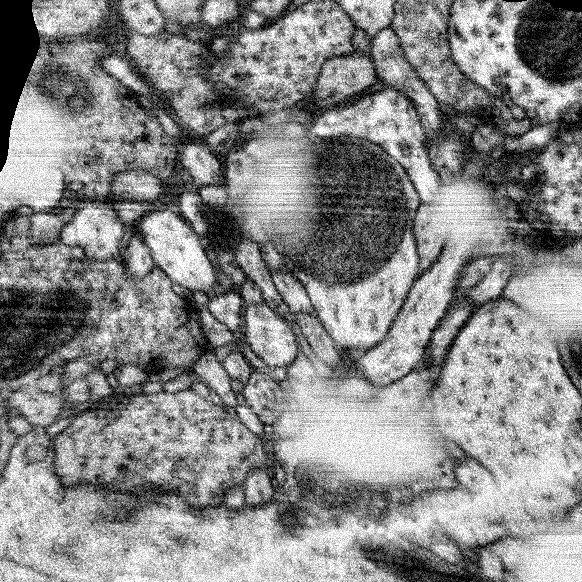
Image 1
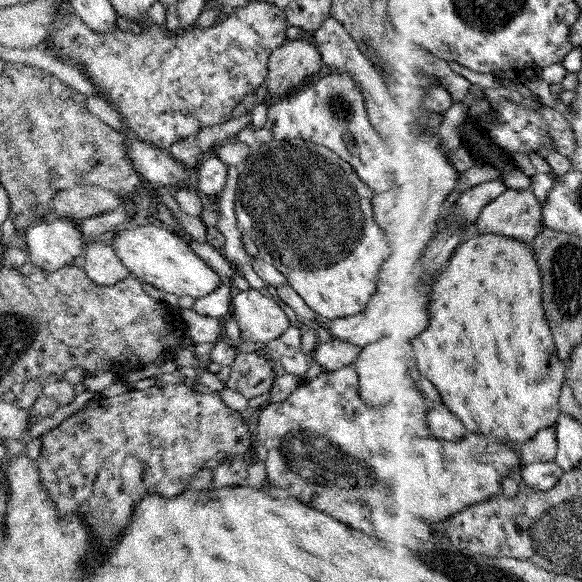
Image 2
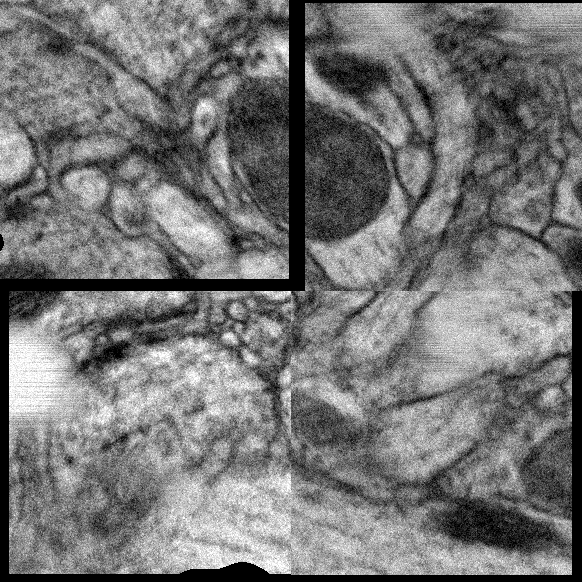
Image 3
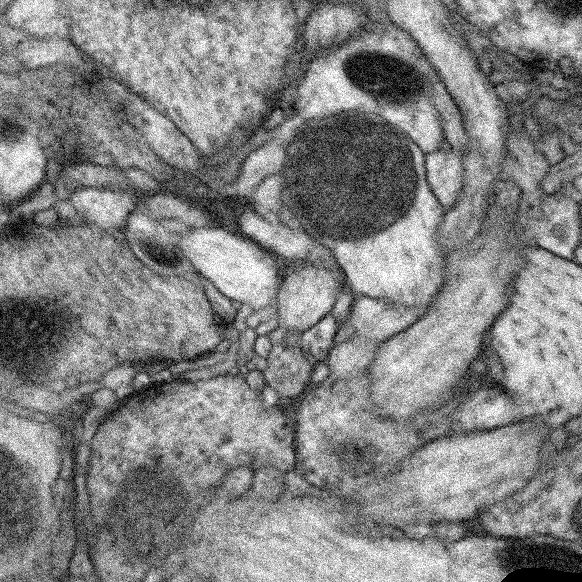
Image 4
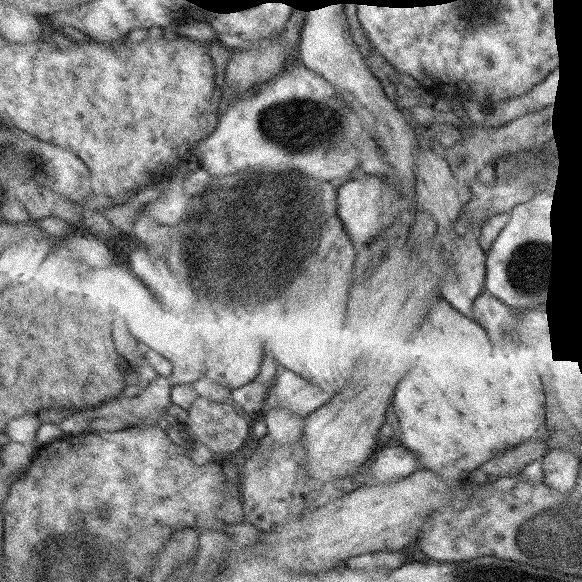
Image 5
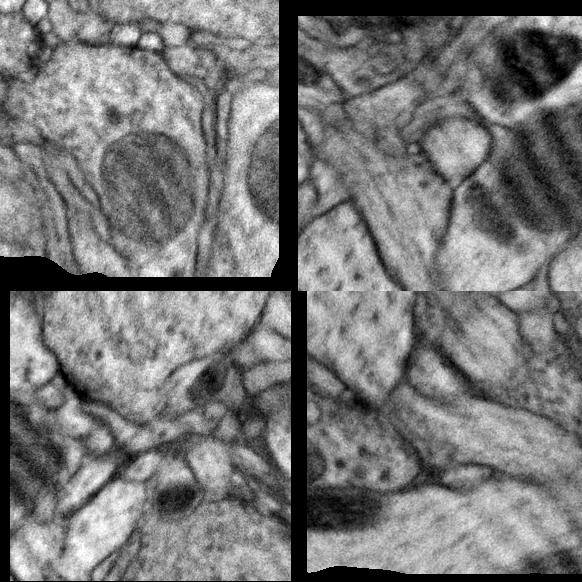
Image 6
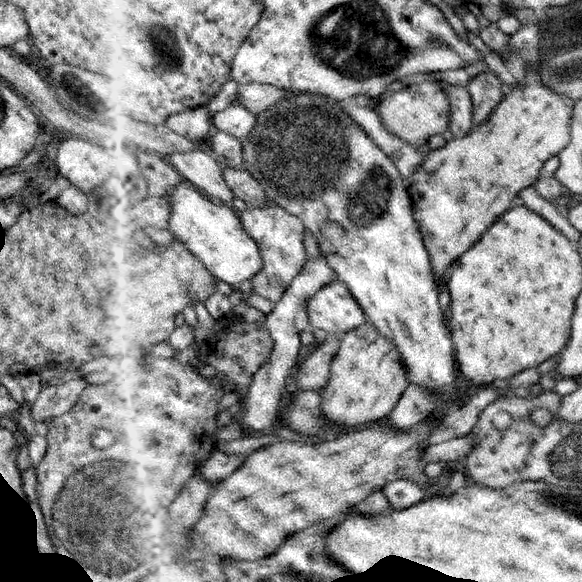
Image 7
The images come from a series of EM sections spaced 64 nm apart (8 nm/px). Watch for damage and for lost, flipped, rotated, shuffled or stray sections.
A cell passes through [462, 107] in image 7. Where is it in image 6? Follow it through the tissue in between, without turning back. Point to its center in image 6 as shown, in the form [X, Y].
[451, 104]

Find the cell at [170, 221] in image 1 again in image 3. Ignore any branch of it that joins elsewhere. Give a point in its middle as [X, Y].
[195, 233]

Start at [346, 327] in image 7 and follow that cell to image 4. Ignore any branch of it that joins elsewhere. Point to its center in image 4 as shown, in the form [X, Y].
[385, 321]

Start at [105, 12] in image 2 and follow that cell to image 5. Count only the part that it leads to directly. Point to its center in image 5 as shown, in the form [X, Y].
[18, 25]

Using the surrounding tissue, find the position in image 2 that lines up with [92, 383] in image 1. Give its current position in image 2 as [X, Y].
[62, 392]

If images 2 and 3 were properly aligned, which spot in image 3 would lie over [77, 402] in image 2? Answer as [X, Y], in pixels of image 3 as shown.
[96, 352]

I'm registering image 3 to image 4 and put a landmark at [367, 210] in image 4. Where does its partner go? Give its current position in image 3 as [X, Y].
[337, 212]

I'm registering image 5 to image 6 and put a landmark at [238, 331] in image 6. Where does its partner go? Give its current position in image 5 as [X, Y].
[2, 114]

